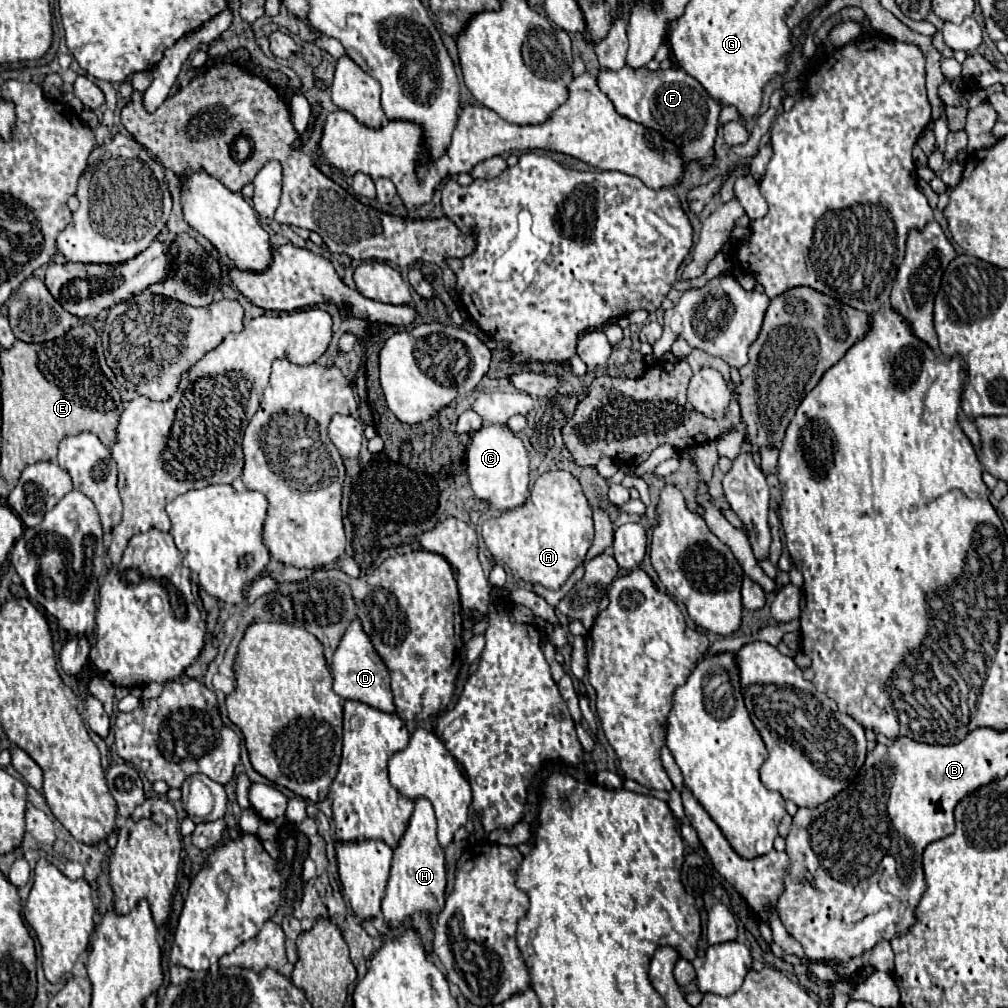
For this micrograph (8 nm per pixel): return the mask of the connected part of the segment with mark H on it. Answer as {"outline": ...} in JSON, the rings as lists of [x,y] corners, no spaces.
{"outline":[[[415,800],[415,812],[407,824],[407,830],[393,850],[393,866],[383,898],[385,922],[395,928],[411,918],[415,912],[427,912],[435,916],[445,904],[445,856],[437,842],[437,822],[435,812],[427,800]]]}

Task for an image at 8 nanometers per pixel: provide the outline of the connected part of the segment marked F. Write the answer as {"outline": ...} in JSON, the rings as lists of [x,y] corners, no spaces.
{"outline":[[[623,66],[621,70],[615,72],[599,68],[597,84],[601,92],[605,92],[611,98],[619,114],[647,128],[655,128],[667,138],[673,138],[675,144],[681,148],[685,162],[693,160],[703,160],[705,164],[713,162],[713,142],[717,136],[717,118],[721,106],[687,72],[683,72],[681,68],[657,72],[651,72],[647,68],[631,70],[629,66]]]}

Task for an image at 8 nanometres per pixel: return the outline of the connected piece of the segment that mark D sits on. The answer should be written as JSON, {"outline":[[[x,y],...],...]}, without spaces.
{"outline":[[[359,620],[351,622],[351,626],[347,628],[345,636],[341,638],[339,648],[333,654],[333,692],[339,694],[345,700],[357,700],[363,704],[369,704],[377,710],[383,712],[395,712],[395,704],[393,704],[393,694],[391,694],[391,686],[389,686],[389,670],[383,664],[383,660],[377,656],[371,640],[367,638],[367,634],[363,632]]]}

